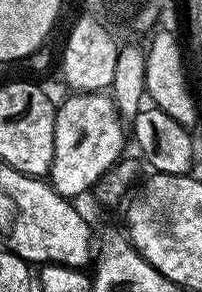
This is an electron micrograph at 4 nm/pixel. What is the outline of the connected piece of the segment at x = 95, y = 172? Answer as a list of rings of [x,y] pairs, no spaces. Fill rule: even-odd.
[[[73,92],[64,102],[59,102],[56,110],[56,130],[54,131],[54,159],[52,160],[52,172],[50,184],[58,191],[58,195],[69,199],[77,199],[84,192],[95,190],[97,185],[105,178],[105,175],[118,161],[124,152],[124,133],[126,137],[126,125],[120,113],[116,109],[111,96],[107,92],[78,93]]]

